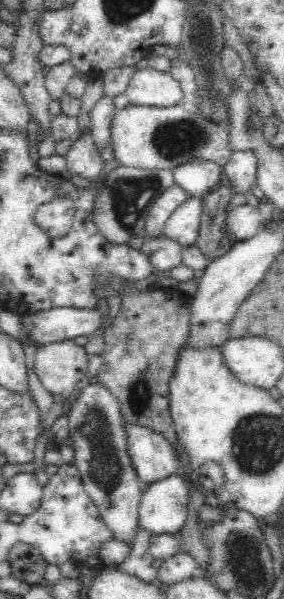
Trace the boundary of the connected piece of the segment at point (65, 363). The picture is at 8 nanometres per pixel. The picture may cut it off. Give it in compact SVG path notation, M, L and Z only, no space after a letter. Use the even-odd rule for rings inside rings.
M74 339L45 343L39 347L37 354L35 354L34 370L43 387L51 395L71 396L75 387L92 372L88 366L88 355L84 347L77 345Z

